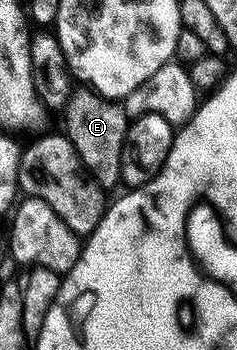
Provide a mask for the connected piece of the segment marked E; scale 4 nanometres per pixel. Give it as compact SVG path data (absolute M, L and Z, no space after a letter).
M75 87L63 104L61 116L65 136L73 143L83 168L94 177L98 185L103 186L104 190L111 191L114 185L118 186L121 175L121 151L129 124L127 112L122 104L118 100L102 97L90 87Z

